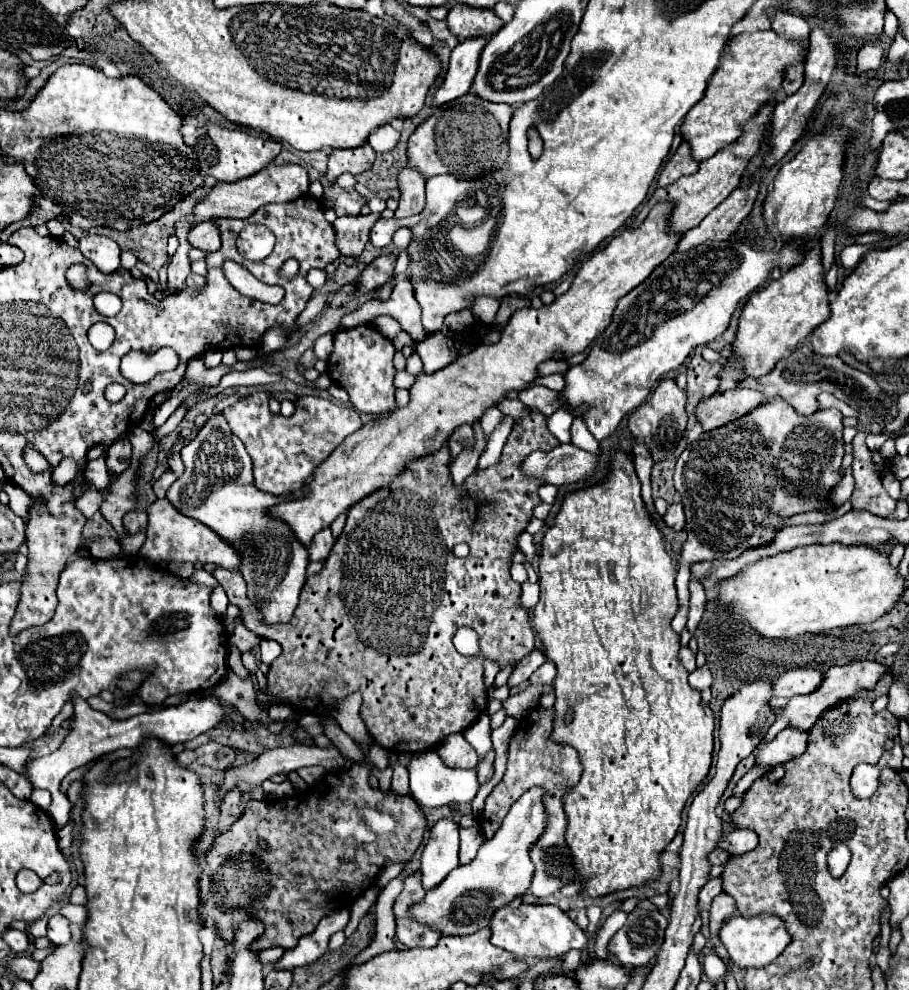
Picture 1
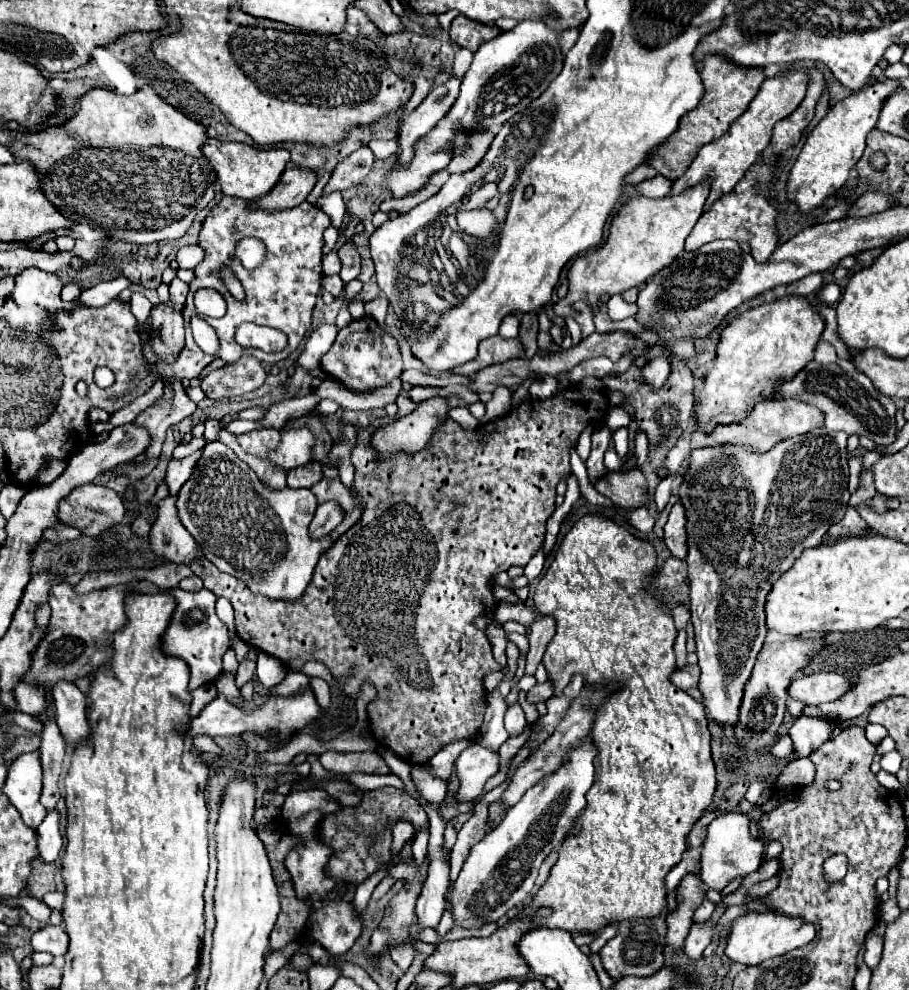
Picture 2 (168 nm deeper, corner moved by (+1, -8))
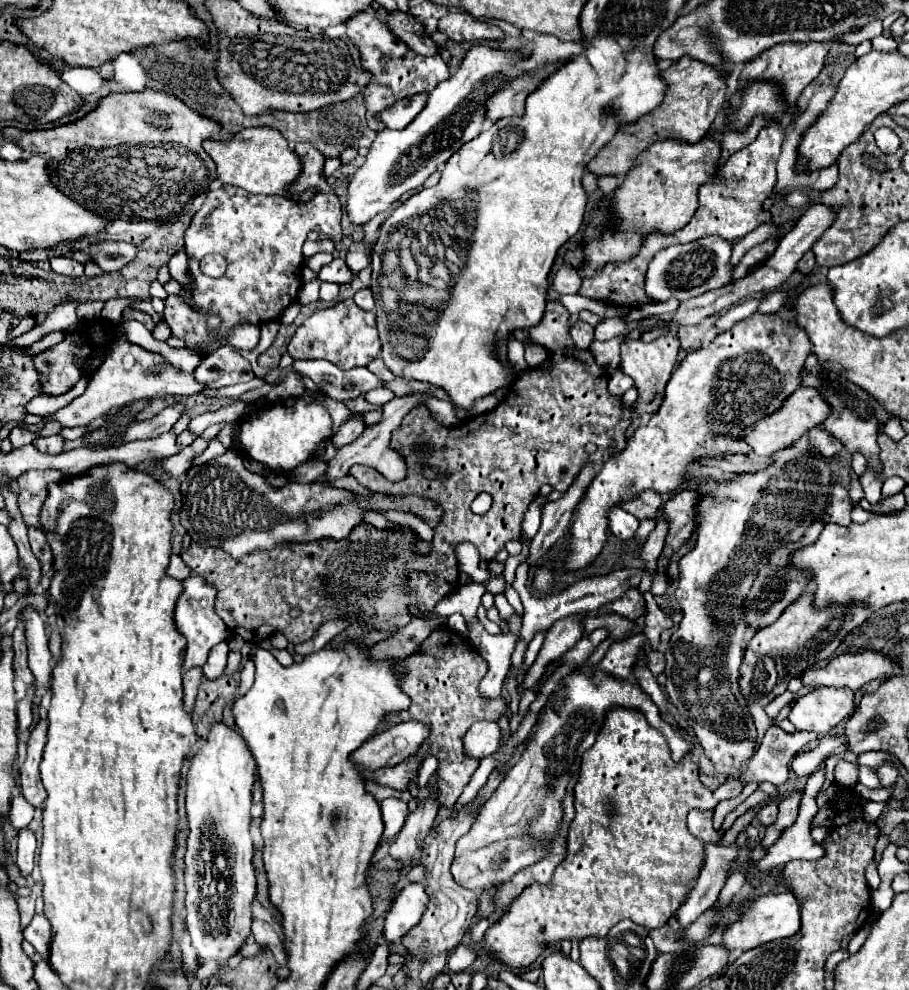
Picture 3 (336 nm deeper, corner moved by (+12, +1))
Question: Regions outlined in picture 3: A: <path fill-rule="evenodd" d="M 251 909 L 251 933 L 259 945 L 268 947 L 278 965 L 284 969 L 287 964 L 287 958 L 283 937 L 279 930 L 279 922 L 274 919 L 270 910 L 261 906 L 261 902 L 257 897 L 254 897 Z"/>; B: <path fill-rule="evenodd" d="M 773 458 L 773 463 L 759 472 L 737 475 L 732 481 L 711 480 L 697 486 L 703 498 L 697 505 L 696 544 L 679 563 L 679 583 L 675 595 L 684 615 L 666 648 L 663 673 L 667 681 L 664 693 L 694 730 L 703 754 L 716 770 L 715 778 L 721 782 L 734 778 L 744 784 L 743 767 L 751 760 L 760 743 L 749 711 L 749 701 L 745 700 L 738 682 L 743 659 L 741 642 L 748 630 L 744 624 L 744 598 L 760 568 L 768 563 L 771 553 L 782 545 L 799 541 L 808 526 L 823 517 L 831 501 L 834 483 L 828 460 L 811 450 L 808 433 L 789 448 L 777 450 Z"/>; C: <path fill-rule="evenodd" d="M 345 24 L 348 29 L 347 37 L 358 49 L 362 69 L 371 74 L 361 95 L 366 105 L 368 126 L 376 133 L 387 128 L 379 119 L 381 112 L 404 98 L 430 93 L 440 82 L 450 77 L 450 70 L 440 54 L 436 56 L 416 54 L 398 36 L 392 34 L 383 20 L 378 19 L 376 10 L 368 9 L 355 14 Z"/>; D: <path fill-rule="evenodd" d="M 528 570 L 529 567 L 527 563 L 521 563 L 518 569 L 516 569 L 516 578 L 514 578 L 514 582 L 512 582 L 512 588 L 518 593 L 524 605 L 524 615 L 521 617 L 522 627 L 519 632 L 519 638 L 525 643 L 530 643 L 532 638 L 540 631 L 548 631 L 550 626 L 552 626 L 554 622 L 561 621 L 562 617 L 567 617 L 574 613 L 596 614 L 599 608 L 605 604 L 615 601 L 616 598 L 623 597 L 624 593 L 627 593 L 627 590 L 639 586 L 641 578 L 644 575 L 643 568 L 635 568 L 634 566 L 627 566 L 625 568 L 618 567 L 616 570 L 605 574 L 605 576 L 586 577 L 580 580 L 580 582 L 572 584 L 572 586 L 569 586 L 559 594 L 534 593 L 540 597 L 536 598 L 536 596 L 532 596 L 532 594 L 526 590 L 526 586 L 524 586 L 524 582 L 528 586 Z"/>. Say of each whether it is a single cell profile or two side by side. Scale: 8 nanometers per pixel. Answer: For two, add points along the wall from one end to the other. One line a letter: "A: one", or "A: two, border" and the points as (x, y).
A: one
B: one
C: one
D: one

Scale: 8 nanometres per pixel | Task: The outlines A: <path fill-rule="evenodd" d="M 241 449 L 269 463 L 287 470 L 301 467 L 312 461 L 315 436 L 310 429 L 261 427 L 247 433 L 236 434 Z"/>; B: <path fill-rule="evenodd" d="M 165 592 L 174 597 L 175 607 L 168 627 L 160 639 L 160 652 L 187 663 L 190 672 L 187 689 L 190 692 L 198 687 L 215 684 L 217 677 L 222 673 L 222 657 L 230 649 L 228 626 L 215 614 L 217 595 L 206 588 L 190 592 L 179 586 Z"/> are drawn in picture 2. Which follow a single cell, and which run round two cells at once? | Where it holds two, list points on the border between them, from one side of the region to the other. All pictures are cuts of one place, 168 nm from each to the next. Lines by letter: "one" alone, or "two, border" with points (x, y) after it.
A: two, border (280, 430), (278, 444), (269, 455), (272, 462)
B: one

